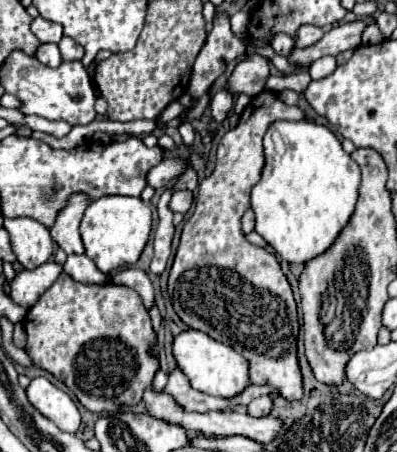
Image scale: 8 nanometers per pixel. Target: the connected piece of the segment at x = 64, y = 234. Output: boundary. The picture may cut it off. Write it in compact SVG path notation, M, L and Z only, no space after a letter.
M75 193L69 199L69 205L59 213L55 225L51 227L51 239L67 255L71 255L71 253L77 253L77 255L85 253L83 243L81 243L81 235L79 235L79 223L81 223L85 207L89 203L91 201L83 193Z

